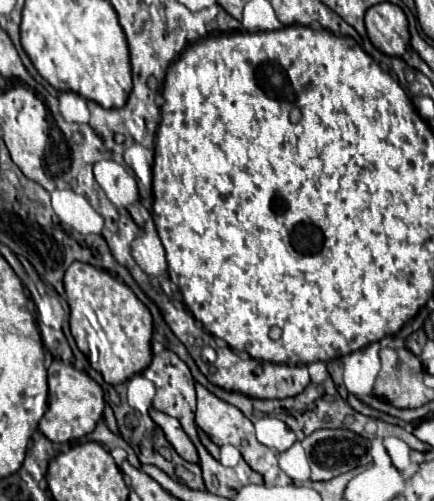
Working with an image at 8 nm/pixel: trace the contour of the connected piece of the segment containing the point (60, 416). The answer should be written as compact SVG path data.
M57 359L51 363L49 367L49 409L39 423L39 431L49 441L61 443L61 441L79 439L83 435L93 433L95 425L103 417L103 409L105 409L103 389L95 379L91 379L85 371L79 371L73 365L65 365Z

